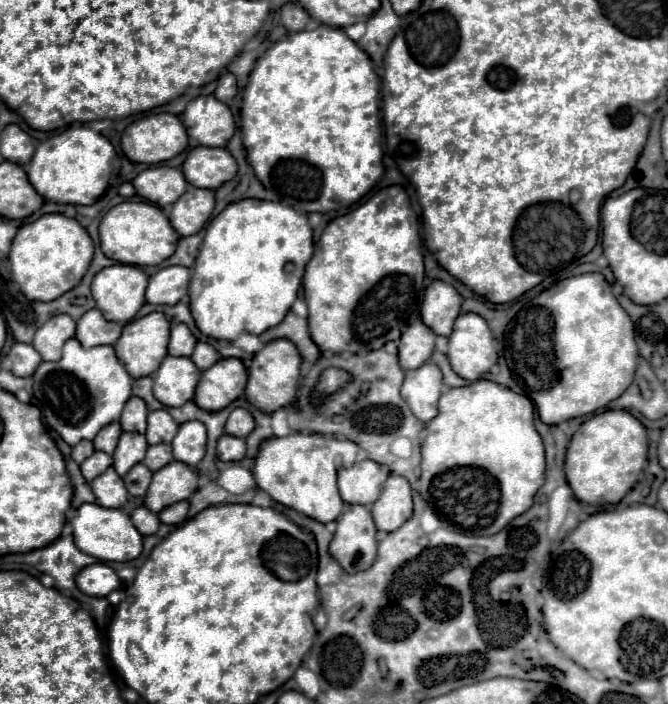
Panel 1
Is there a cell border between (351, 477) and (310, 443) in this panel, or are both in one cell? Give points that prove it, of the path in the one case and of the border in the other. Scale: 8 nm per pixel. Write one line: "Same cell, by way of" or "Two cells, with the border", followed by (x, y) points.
Two cells, with the border (346, 506), (339, 493), (337, 475), (338, 470), (352, 467), (354, 464)

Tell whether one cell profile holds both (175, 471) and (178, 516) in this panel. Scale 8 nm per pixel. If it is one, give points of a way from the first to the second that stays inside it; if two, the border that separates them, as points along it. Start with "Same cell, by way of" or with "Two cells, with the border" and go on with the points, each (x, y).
Two cells, with the border (158, 515), (164, 508), (167, 508), (168, 506), (175, 504), (176, 502), (189, 500)

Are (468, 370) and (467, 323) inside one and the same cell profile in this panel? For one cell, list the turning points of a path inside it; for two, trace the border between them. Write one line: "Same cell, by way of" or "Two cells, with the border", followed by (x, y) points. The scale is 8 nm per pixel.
Same cell, by way of (478, 345)

